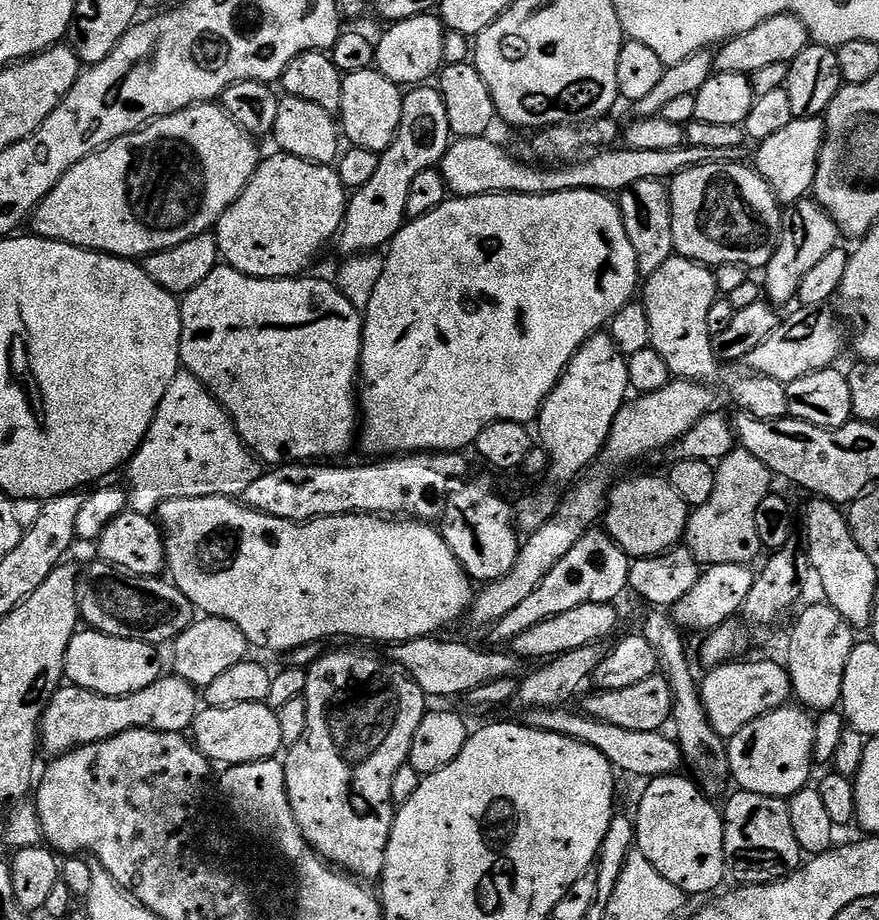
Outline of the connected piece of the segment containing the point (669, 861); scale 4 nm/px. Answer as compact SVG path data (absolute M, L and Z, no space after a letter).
M684 774L657 776L649 779L640 796L640 805L634 815L635 847L644 855L646 862L666 878L674 882L678 890L689 897L700 896L703 892L715 893L723 880L726 880L724 866L724 818L719 807L701 792L699 784Z

